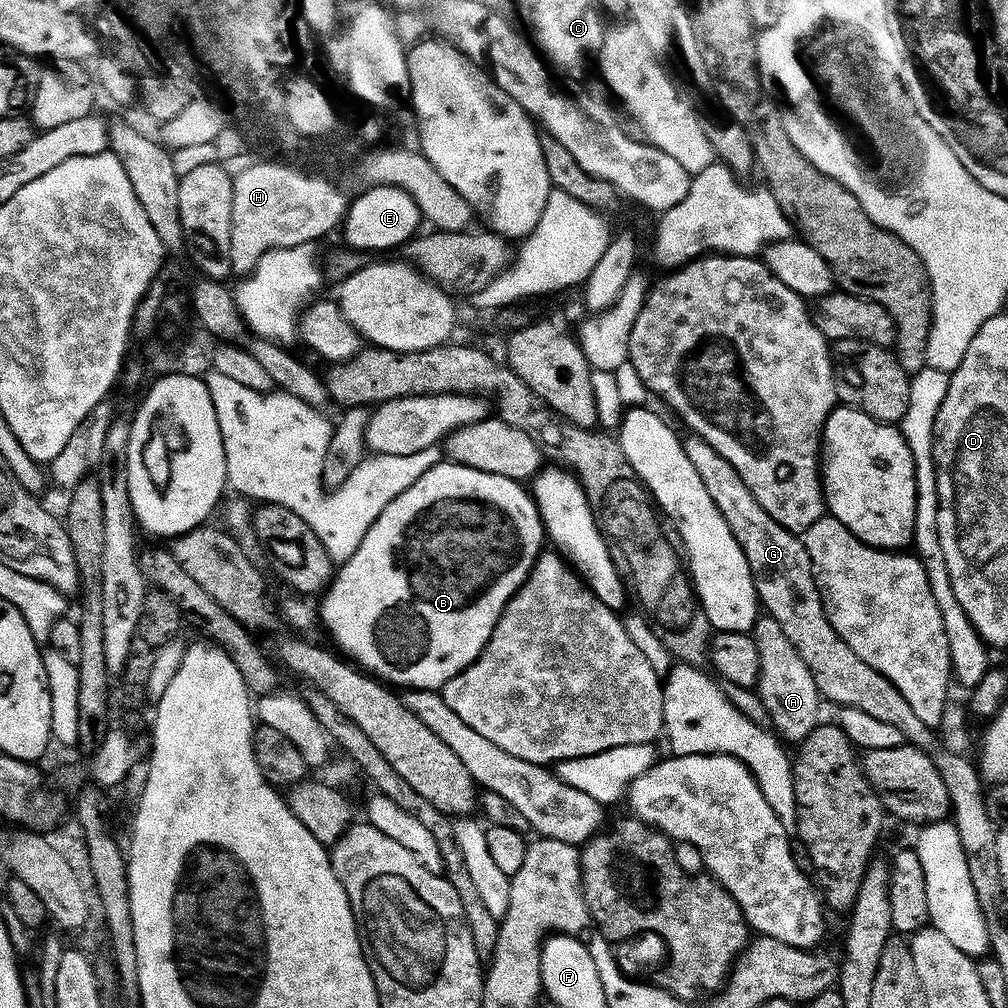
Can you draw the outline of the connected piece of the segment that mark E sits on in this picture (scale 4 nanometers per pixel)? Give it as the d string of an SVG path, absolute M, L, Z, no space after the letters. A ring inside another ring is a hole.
M372 186L357 200L349 203L342 221L344 240L349 249L365 254L384 252L387 248L399 249L417 235L422 217L417 206L403 191L387 186Z

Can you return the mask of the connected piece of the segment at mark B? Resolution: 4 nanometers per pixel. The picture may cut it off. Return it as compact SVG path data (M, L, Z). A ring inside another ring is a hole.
M451 462L435 464L433 468L426 470L426 474L422 474L422 478L418 478L418 482L414 482L414 486L402 490L402 494L398 494L398 498L394 498L390 506L382 510L382 514L378 514L370 530L366 530L358 550L354 550L354 554L350 554L350 558L335 569L332 579L319 597L319 623L324 623L324 628L332 635L333 642L341 648L339 651L365 673L392 686L401 684L404 690L443 689L447 680L454 678L462 669L478 659L498 618L504 613L506 605L512 601L512 595L526 582L545 544L546 533L544 523L540 521L540 512L536 509L529 489L521 481Z

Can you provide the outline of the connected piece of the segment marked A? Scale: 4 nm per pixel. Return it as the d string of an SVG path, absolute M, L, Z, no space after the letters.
M761 615L750 635L758 650L758 678L754 691L766 710L767 723L781 741L799 742L806 739L821 719L820 704L822 705L820 691L818 686L814 686L814 678L810 674L810 666L802 662L798 650L790 646L790 638L782 634L778 622L774 622L772 616Z

